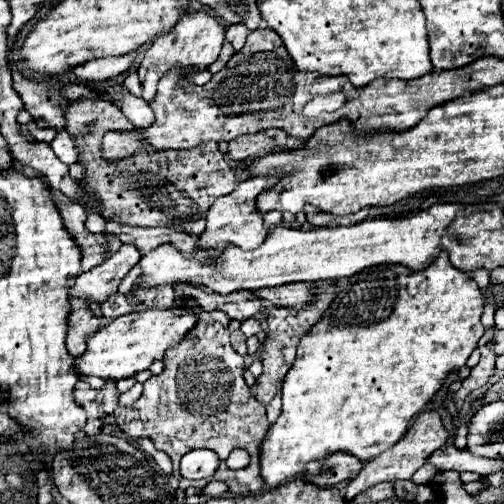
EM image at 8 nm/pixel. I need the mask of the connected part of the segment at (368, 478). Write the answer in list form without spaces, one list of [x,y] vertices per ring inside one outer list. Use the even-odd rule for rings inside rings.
[[[429,410],[429,412],[421,412],[417,416],[417,420],[413,422],[413,426],[409,428],[409,432],[393,446],[393,448],[387,448],[383,454],[371,458],[363,470],[359,472],[359,476],[355,480],[351,480],[347,484],[347,490],[345,490],[345,498],[347,500],[353,500],[359,492],[375,486],[375,484],[381,484],[381,482],[395,482],[395,480],[409,480],[425,462],[427,458],[437,450],[437,448],[443,448],[447,444],[447,438],[449,438],[449,432],[445,430],[443,422],[441,422],[441,416],[437,410]]]

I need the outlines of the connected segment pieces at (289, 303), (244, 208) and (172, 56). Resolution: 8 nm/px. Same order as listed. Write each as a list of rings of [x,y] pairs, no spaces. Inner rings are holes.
[[[285,284],[281,288],[265,288],[265,290],[261,288],[261,292],[253,294],[271,300],[275,306],[287,306],[287,308],[303,308],[305,302],[313,300],[309,284]]]
[[[281,172],[253,176],[249,180],[239,182],[231,194],[221,196],[207,214],[207,230],[199,236],[199,248],[225,248],[225,244],[233,244],[243,250],[259,248],[265,242],[265,232],[269,230],[263,224],[263,214],[257,212],[257,196],[273,188],[273,184],[277,184],[279,178]]]
[[[195,12],[195,14],[181,16],[179,24],[169,34],[159,36],[143,56],[143,62],[137,70],[141,86],[143,86],[143,100],[147,102],[153,100],[153,96],[157,94],[157,80],[161,80],[161,76],[175,66],[179,68],[181,76],[187,76],[193,68],[199,72],[207,70],[209,64],[217,60],[223,40],[225,40],[225,26],[215,16],[207,12]]]

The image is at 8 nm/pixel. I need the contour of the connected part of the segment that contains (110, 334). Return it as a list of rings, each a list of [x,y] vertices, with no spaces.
[[[173,304],[171,308],[145,308],[113,320],[87,338],[87,352],[75,360],[77,374],[121,380],[147,370],[155,360],[163,360],[165,352],[177,346],[187,332],[195,328],[197,318],[191,314],[185,304]]]

